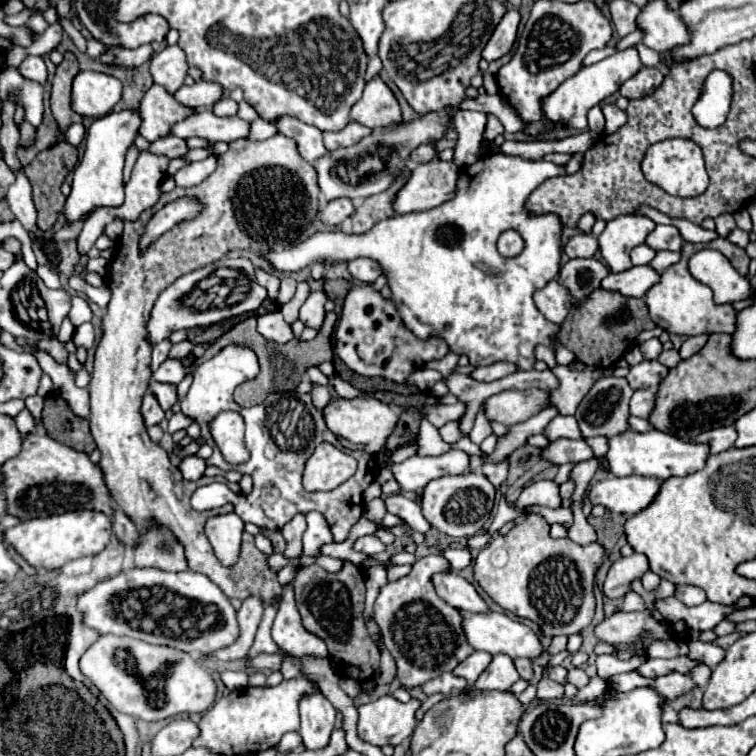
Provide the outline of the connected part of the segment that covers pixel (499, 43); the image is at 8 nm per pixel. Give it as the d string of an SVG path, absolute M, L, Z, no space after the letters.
M508 9L508 13L502 17L500 25L496 27L496 31L492 33L490 41L486 43L486 47L482 51L482 57L486 61L496 61L496 59L504 57L506 53L510 53L510 49L516 41L518 23L520 23L520 13L516 9Z

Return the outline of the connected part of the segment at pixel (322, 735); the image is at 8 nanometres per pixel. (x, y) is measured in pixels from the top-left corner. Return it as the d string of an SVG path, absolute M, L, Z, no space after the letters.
M322 693L304 697L300 701L302 725L300 725L298 733L300 733L306 749L318 751L320 747L328 745L328 739L330 739L330 733L332 733L334 721L336 721L334 717L336 717L336 709Z

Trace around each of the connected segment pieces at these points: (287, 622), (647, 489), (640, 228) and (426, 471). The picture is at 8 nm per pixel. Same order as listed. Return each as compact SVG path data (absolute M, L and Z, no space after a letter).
M290 583L284 587L284 595L282 595L274 625L272 625L272 639L278 643L278 647L298 657L302 655L326 657L328 655L326 643L304 629L300 621L300 613L294 603L294 591Z
M608 477L594 483L588 491L588 497L594 505L604 505L612 513L628 513L636 515L636 511L644 511L652 499L656 499L656 491L660 491L660 479L648 477Z
M620 215L612 221L606 223L606 229L602 231L602 235L598 237L598 243L600 243L600 253L606 261L606 265L612 269L612 271L626 271L632 267L632 261L630 261L630 251L644 243L646 235L654 229L654 221L648 219L646 215Z
M450 449L438 457L414 455L398 465L392 465L392 473L402 491L420 491L428 481L444 475L462 475L470 467L470 455L462 449Z

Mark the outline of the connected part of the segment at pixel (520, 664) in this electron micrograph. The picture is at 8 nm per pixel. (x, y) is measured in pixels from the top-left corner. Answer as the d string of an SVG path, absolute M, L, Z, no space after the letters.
M516 659L514 663L516 663L516 669L522 679L526 679L526 681L534 679L534 663L530 659Z

